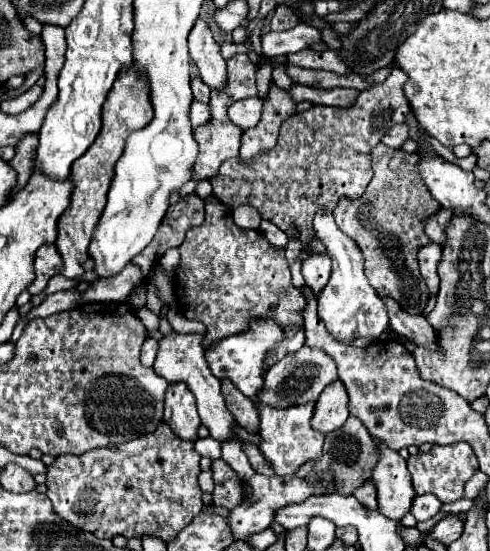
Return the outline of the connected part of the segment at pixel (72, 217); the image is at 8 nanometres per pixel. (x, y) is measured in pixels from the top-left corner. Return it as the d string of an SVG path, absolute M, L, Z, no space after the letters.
M136 66L120 70L120 76L116 78L116 84L108 92L106 102L102 104L102 130L98 134L98 140L88 148L88 152L72 164L72 202L64 210L64 214L58 220L58 240L56 248L64 260L64 266L60 268L60 274L66 278L78 278L84 274L82 262L88 260L88 244L92 238L92 232L98 224L98 218L106 206L106 194L110 188L110 180L114 176L114 166L120 160L124 152L126 138L134 132L144 128L152 120L152 102L148 96L148 80L146 76L140 76L136 72Z

